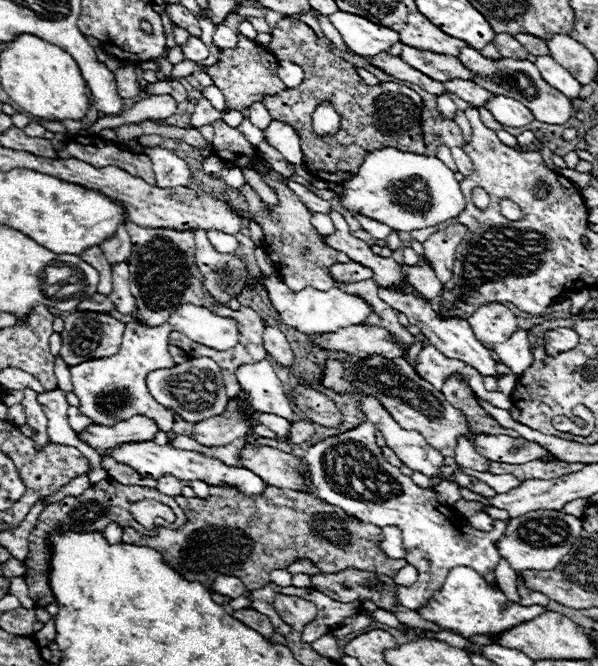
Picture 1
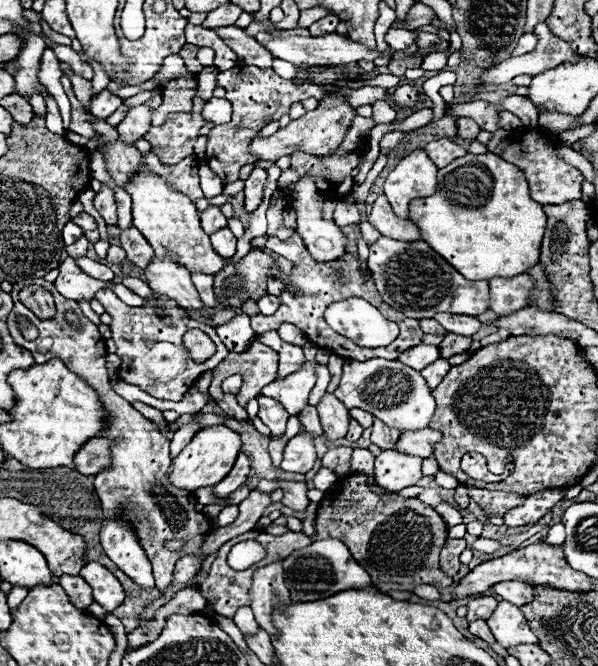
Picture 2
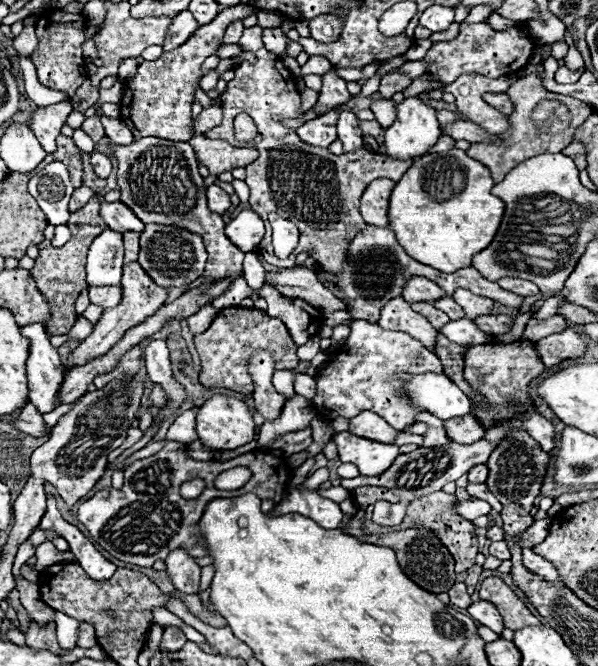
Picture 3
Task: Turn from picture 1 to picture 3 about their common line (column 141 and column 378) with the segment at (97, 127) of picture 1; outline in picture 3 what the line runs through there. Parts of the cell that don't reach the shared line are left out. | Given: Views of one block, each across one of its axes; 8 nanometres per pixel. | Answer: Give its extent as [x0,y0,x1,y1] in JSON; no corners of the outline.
[370,98,396,128]

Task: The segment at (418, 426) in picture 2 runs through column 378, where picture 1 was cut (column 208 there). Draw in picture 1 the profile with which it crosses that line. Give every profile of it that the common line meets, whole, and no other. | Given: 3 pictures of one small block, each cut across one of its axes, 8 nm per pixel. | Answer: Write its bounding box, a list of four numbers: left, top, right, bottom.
[146,358,230,424]

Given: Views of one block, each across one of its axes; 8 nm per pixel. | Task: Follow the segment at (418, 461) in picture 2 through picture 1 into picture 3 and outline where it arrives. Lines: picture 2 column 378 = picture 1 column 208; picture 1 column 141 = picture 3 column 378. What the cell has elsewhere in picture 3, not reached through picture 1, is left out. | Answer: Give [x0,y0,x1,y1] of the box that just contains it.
[334,432,398,476]

